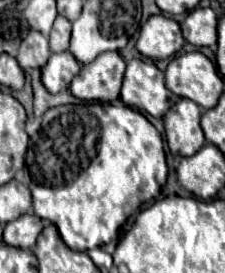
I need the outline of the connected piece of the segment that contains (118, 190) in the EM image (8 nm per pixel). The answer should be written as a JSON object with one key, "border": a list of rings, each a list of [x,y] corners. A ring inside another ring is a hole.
{"border":[[[93,102],[88,110],[99,121],[99,137],[97,143],[97,157],[83,165],[83,171],[71,183],[57,183],[57,179],[31,179],[27,185],[33,195],[33,211],[37,217],[51,221],[63,241],[73,251],[87,251],[99,245],[109,243],[119,235],[119,227],[133,215],[143,203],[157,199],[163,183],[167,180],[167,162],[164,151],[164,142],[161,133],[135,109],[121,102],[101,103]]]}

